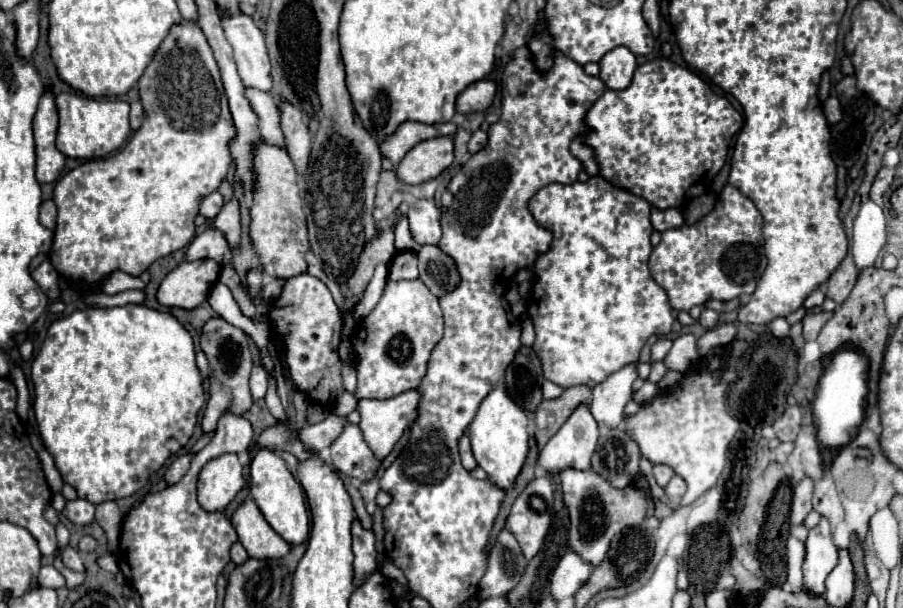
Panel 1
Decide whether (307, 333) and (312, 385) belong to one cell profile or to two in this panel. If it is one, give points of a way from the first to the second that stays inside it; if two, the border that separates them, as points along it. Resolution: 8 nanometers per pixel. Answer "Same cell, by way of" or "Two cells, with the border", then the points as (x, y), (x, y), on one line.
Same cell, by way of (294, 339), (296, 366)

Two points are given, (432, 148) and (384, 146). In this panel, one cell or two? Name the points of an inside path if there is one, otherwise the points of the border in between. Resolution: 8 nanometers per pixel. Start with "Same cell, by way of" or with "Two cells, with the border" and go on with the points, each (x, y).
Two cells, with the border (395, 167), (417, 143), (433, 139), (433, 137), (454, 136)

